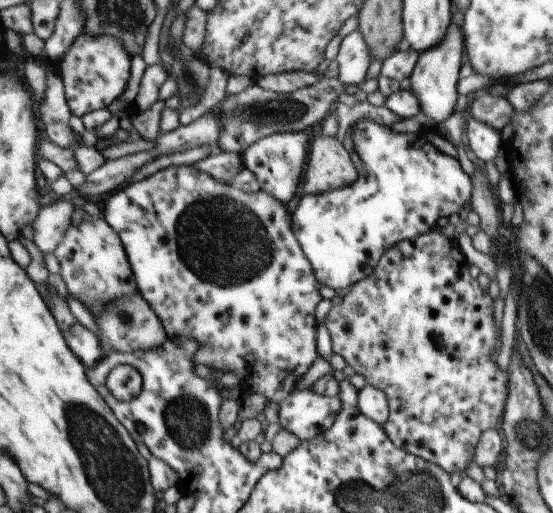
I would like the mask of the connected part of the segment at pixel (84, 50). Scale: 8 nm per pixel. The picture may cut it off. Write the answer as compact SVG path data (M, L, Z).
M84 32L75 38L75 43L57 62L58 75L65 84L65 95L74 115L81 118L98 108L112 106L128 88L132 57L123 42L112 35L90 36Z

